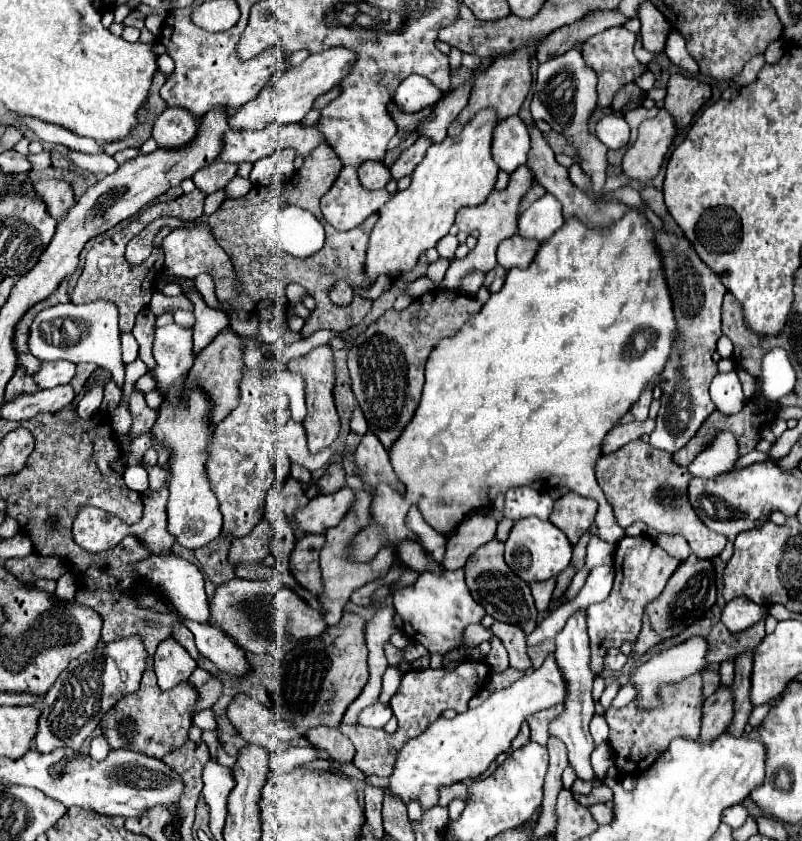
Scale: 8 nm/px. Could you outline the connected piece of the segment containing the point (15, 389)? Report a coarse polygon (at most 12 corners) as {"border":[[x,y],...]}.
{"border":[[17,370],[5,390],[5,400],[15,394],[37,392],[29,374]]}

